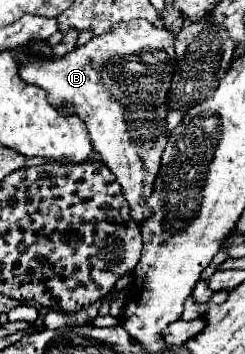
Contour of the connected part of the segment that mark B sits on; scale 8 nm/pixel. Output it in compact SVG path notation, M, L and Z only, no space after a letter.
M130 20L114 26L102 36L94 36L80 48L74 48L66 58L52 58L44 62L32 62L20 68L20 76L34 86L48 92L48 100L54 106L68 104L64 112L80 116L90 132L92 148L102 156L102 162L112 170L122 192L130 204L130 214L136 222L142 222L150 210L146 210L144 200L150 196L154 178L160 170L160 156L166 144L166 90L170 86L176 66L174 36L166 28L152 28L146 20Z

